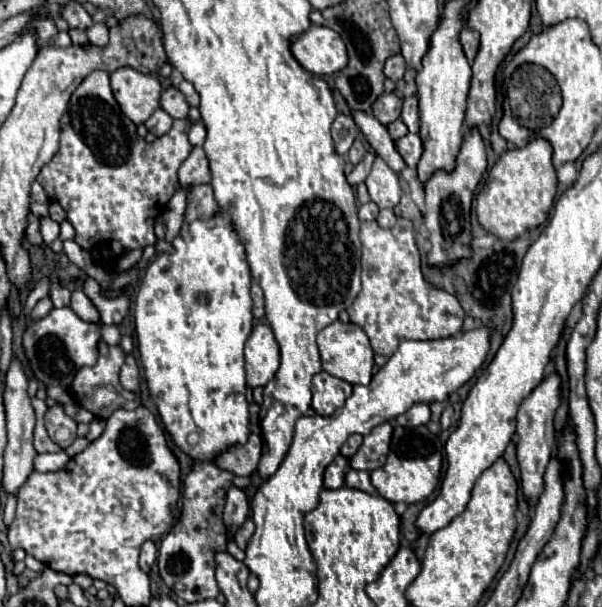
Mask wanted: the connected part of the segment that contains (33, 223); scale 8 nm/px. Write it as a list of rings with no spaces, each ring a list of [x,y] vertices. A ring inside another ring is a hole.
[[[30,212],[28,214],[28,226],[26,226],[26,238],[34,244],[34,246],[42,246],[42,236],[40,236],[40,222],[38,218]]]

